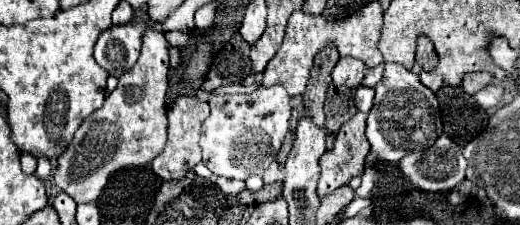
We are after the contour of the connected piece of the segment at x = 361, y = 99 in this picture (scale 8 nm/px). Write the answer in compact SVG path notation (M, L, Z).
M358 86L356 92L354 92L354 102L356 102L356 108L360 112L370 112L372 108L372 100L374 100L374 88L368 88L368 86Z

